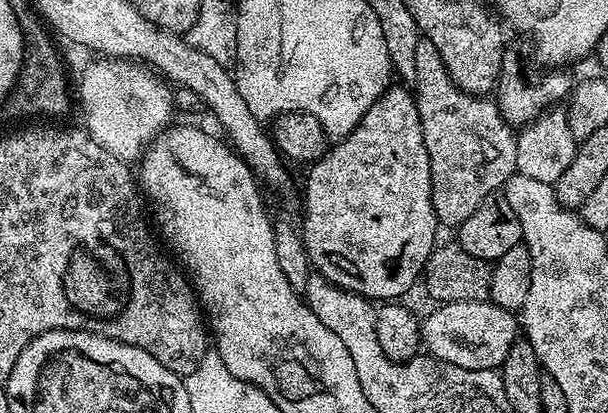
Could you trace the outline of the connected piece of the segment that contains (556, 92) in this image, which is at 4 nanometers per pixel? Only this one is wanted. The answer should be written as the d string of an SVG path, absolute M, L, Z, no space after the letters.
M506 48L496 86L498 110L505 121L512 127L525 127L547 112L550 106L558 103L558 100L561 102L569 98L570 90L576 84L576 77L566 72L570 71L562 67L540 67L529 48Z

